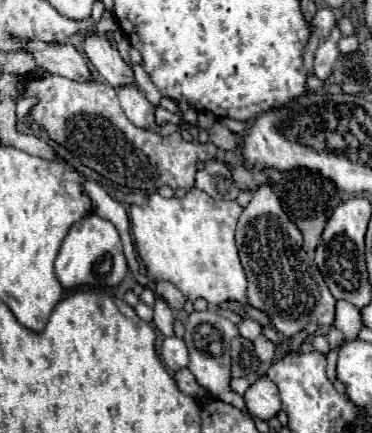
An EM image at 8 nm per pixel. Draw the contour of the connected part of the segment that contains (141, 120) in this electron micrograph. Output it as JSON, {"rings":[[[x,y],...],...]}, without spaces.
{"rings":[[[122,85],[116,89],[116,95],[120,99],[120,105],[126,113],[126,117],[136,125],[136,127],[148,127],[154,123],[154,105],[146,99],[144,91],[136,85]]]}

